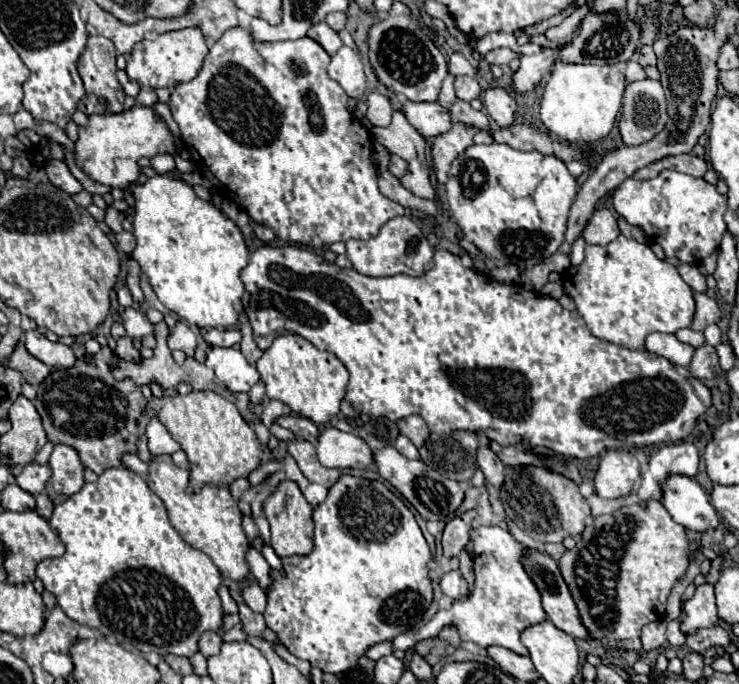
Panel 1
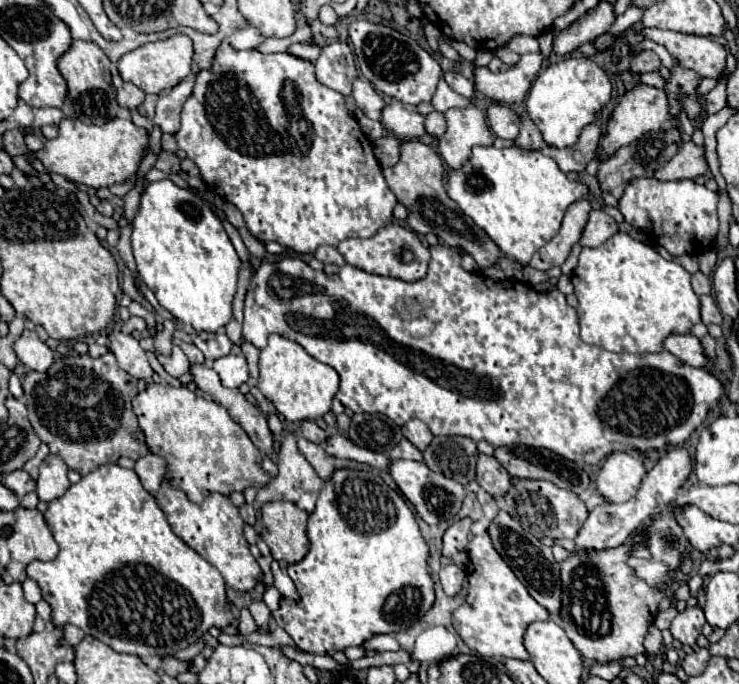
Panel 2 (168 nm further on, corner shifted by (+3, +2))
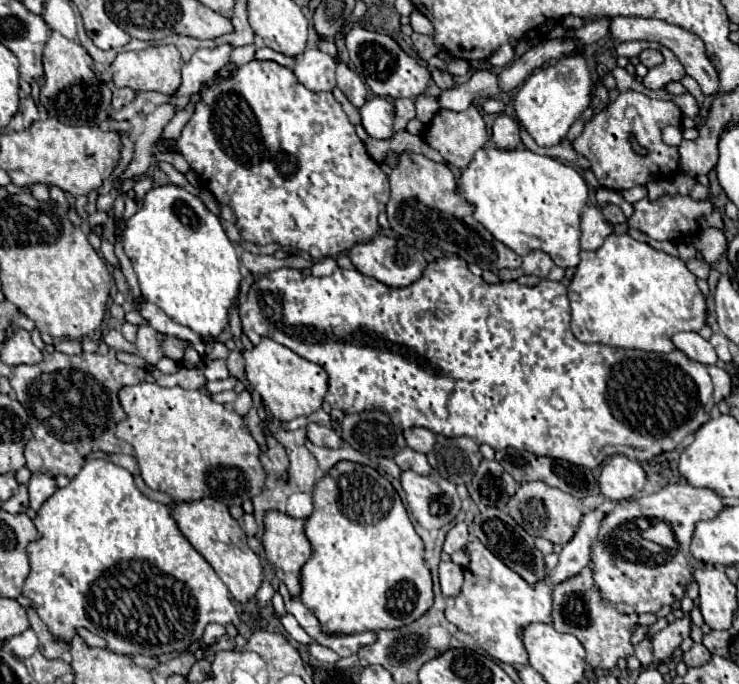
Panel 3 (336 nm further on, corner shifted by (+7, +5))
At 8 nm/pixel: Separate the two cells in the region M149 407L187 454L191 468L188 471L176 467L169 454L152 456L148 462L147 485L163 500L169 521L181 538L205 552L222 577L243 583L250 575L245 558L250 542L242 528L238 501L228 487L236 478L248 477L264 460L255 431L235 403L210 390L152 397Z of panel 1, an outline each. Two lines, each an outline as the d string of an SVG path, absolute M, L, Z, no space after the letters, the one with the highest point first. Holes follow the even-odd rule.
M192 390L189 394L152 397L149 407L180 444L191 463L188 491L197 492L205 484L229 487L236 478L248 477L264 460L262 445L235 403L210 390Z
M169 454L151 457L146 481L149 488L163 500L169 521L181 538L193 548L205 552L222 577L243 583L250 575L245 558L250 542L242 528L242 513L238 508L238 501L233 498L229 488L205 484L197 492L188 491L190 471L176 467Z

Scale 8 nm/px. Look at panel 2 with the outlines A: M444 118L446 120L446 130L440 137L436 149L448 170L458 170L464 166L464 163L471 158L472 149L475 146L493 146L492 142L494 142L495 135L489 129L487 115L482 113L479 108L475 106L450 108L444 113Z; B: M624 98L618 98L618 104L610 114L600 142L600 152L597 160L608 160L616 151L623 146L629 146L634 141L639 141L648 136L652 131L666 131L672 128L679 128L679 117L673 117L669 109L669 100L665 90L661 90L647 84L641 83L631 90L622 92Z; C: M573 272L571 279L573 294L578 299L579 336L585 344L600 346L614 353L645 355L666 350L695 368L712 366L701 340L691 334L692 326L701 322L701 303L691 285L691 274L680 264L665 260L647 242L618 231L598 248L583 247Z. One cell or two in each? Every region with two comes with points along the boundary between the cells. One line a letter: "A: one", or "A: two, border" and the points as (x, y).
A: one
B: one
C: two, border (690, 334), (671, 333), (662, 342), (664, 349)

